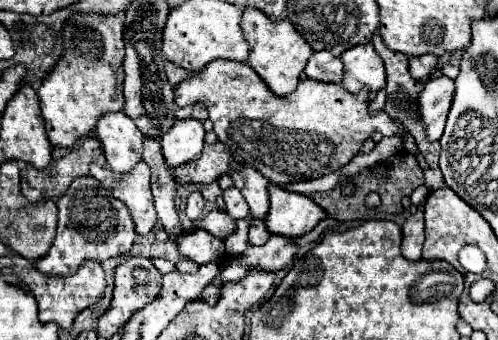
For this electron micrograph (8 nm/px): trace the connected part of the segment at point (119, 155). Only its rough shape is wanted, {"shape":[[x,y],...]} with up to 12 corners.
{"shape":[[123,110],[99,116],[107,166],[123,174],[141,160],[143,134]]}

